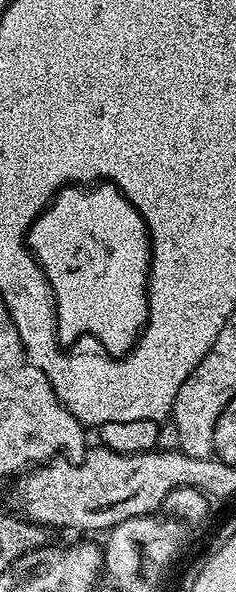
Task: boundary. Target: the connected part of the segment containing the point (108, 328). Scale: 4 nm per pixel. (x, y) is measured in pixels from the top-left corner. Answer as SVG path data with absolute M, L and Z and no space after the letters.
M95 174L95 178L67 178L67 182L59 182L51 194L47 194L47 202L35 210L31 222L27 222L27 230L23 230L23 254L31 258L31 266L43 274L43 282L47 282L50 294L53 296L51 302L51 315L57 320L55 335L59 345L64 348L74 347L74 342L78 338L83 338L88 334L91 338L99 341L98 349L104 355L112 358L135 358L139 354L139 346L143 342L139 338L143 330L151 330L151 302L147 299L147 293L151 291L151 265L155 262L155 230L151 230L151 222L147 222L147 214L139 210L139 202L111 178L111 174Z

